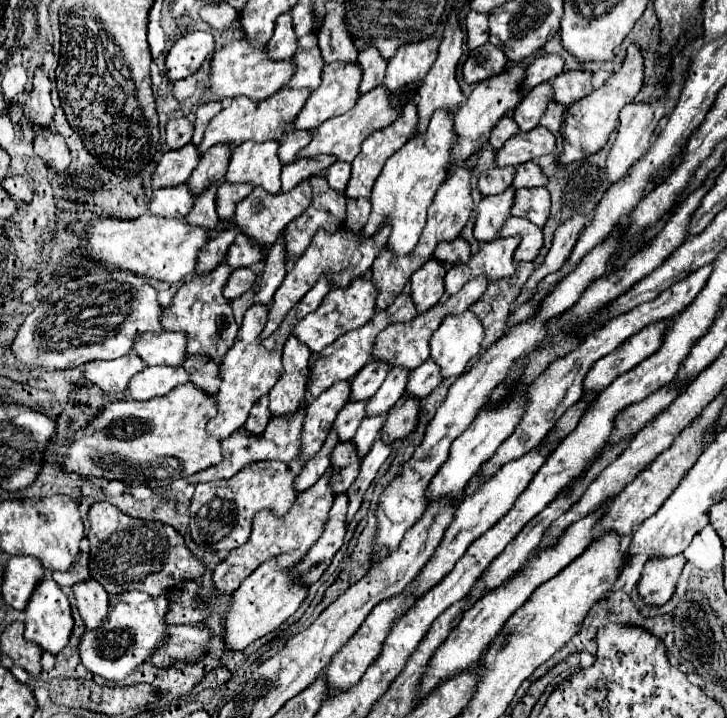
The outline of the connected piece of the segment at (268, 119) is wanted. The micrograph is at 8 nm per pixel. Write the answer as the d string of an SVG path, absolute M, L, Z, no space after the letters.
M283 87L279 89L275 95L263 99L263 101L249 101L247 97L235 97L231 101L231 105L227 109L223 109L221 113L217 113L203 135L203 141L197 145L197 153L203 155L207 149L211 149L213 145L241 145L243 141L255 141L255 143L263 143L263 141L277 141L279 143L279 161L283 165L291 163L293 157L309 143L309 137L313 133L301 133L295 129L289 129L289 125L293 125L293 117L297 117L297 113L301 111L301 105L305 103L305 97L309 97L309 89L289 89Z

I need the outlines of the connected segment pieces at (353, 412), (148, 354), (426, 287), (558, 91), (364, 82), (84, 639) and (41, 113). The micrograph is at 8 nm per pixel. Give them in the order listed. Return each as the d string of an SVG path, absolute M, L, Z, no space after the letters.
M357 403L357 405L345 405L339 413L337 413L337 419L333 421L333 431L337 433L337 439L339 443L347 443L353 433L357 431L361 419L365 417L365 403Z
M139 333L133 351L147 365L181 365L185 353L185 333Z
M429 259L421 269L417 269L409 277L411 281L409 291L411 291L417 313L425 313L439 303L439 299L443 297L441 277L445 277L445 267L433 259Z
M567 71L551 81L553 101L559 105L571 105L591 93L591 75L583 71Z
M367 47L365 51L359 53L357 61L359 61L361 69L363 69L359 93L367 93L367 91L375 89L377 85L381 85L381 81L385 77L385 65L387 65L387 61L381 59L379 51L373 49L373 47Z
M141 591L119 593L117 601L109 609L109 615L99 629L85 631L79 639L79 657L87 671L101 675L107 681L121 681L137 665L149 659L149 653L161 645L165 637L165 613L169 611L169 601L165 595L147 595Z
M35 69L33 77L33 89L29 93L29 99L25 103L25 117L31 123L37 123L41 127L53 123L53 103L49 97L49 77L43 69Z

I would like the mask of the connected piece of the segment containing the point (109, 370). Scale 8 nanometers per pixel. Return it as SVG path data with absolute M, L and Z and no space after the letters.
M127 353L125 357L113 361L89 361L81 367L81 371L93 385L103 389L105 393L121 393L127 389L129 379L143 367L145 363L139 357Z

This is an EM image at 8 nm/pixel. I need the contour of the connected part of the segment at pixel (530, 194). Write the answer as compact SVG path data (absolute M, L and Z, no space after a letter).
M545 187L515 189L511 215L525 217L533 221L537 227L543 227L549 215L549 191Z

